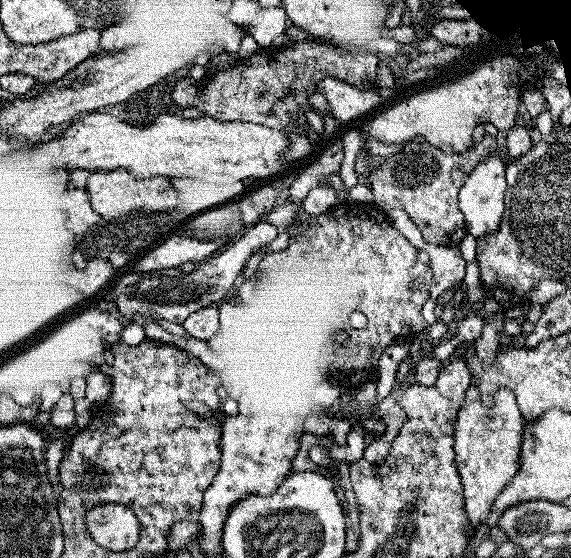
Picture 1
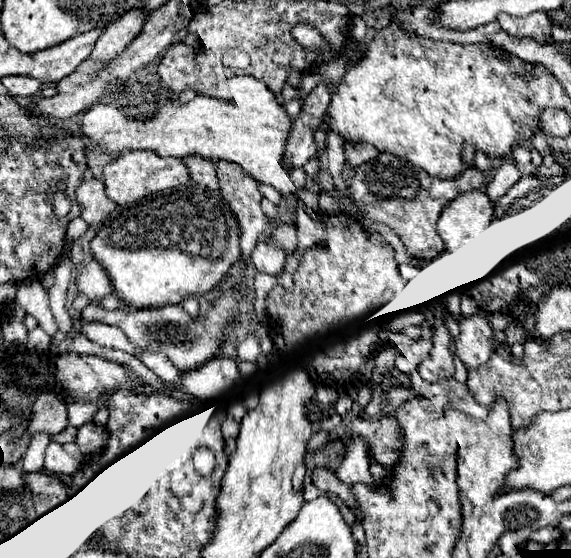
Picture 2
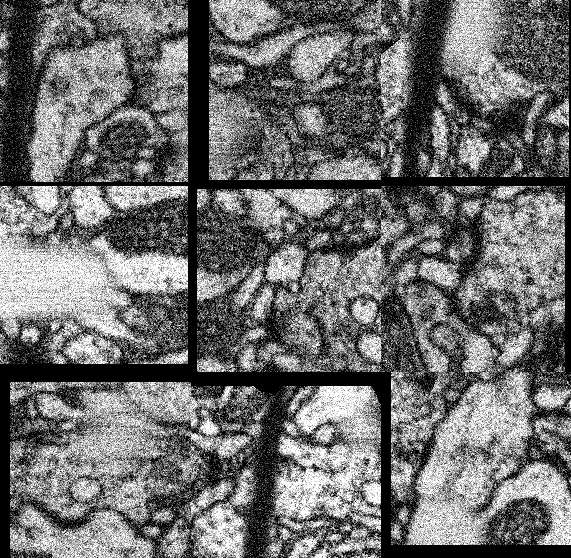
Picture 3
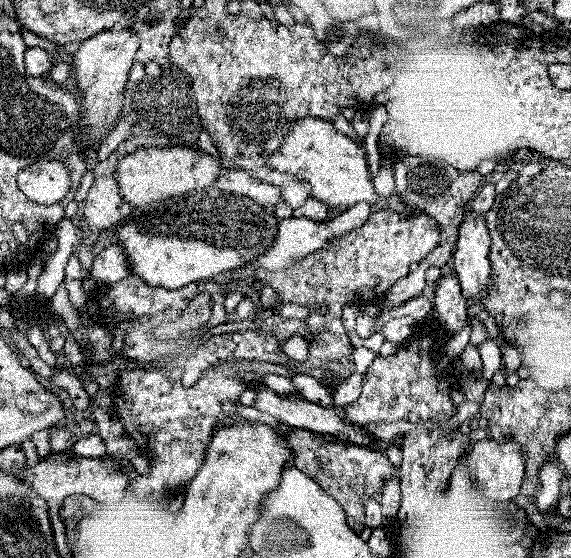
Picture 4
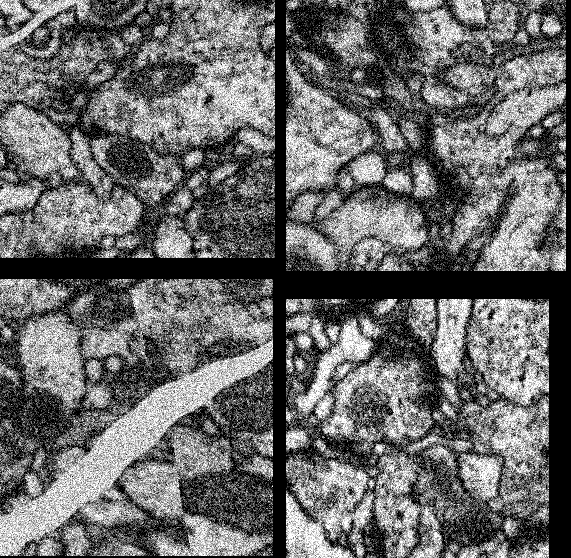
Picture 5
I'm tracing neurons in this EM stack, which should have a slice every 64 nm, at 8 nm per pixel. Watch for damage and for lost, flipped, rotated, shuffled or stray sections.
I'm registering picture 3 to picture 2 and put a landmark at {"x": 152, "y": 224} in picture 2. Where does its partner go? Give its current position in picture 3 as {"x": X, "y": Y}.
{"x": 149, "y": 232}

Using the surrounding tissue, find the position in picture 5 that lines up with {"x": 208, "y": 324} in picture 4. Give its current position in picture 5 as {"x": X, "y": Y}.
{"x": 510, "y": 42}

